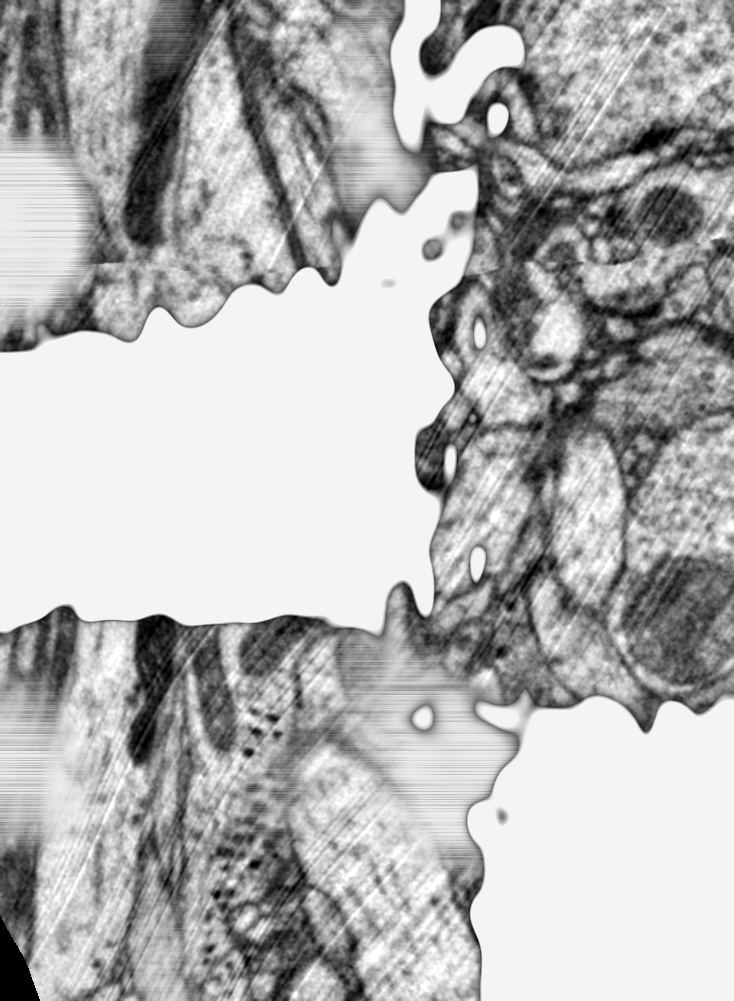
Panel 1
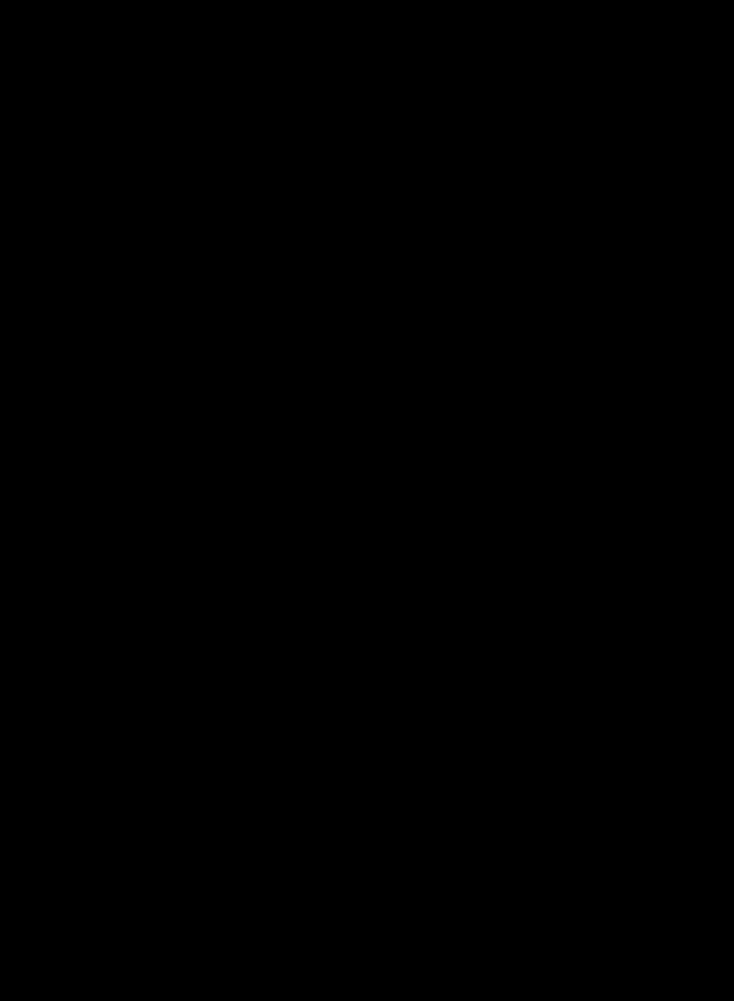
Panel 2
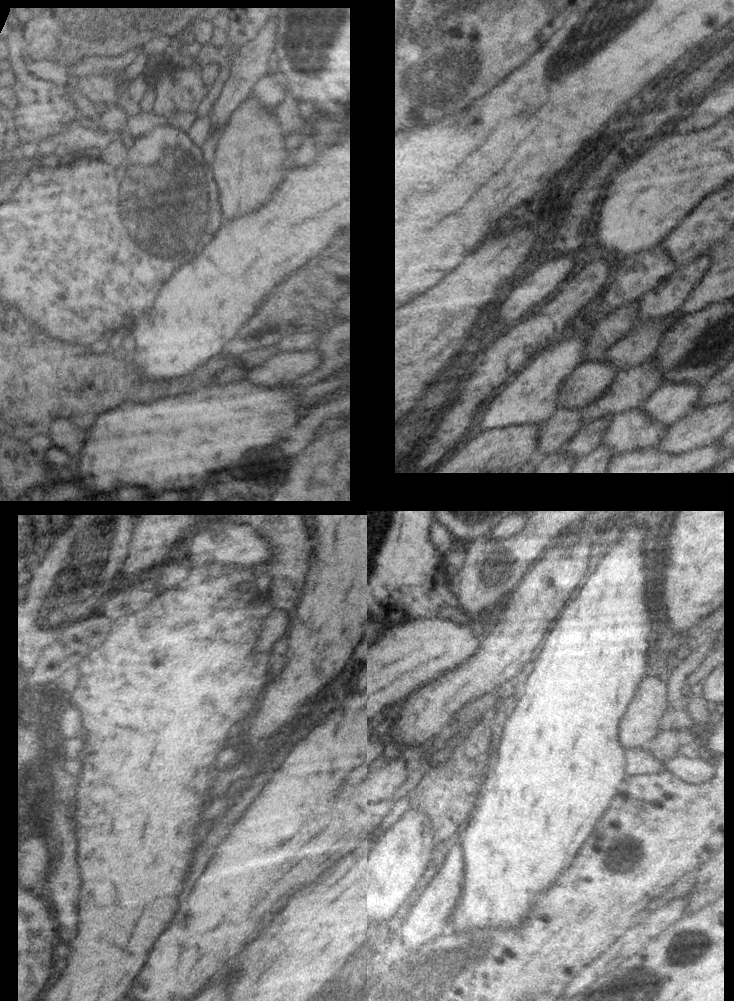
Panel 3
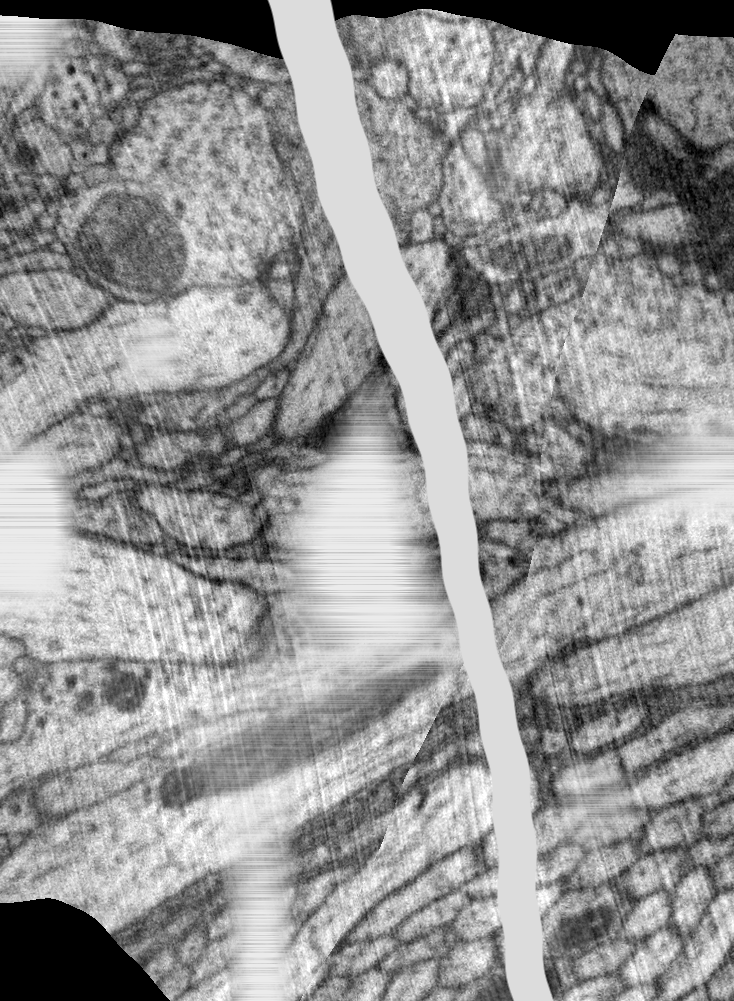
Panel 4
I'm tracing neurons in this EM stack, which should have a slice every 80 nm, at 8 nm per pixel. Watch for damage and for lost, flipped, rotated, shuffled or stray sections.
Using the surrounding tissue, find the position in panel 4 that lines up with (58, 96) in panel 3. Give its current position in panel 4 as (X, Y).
(60, 96)

